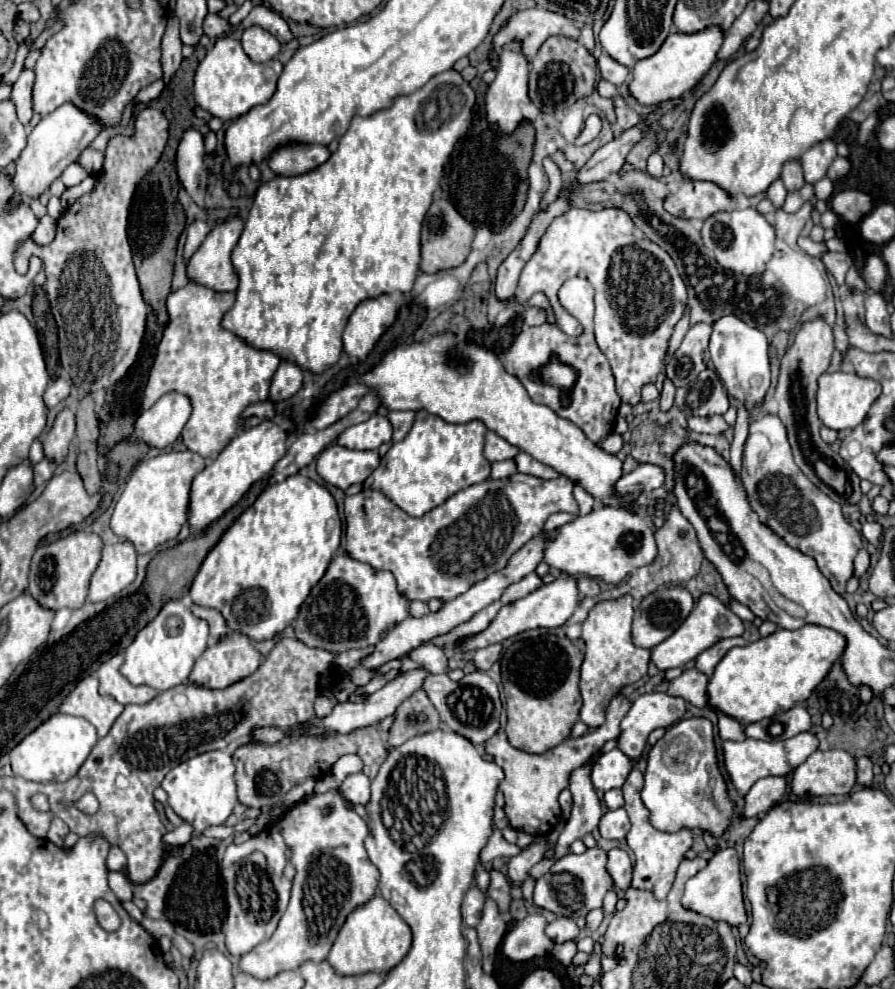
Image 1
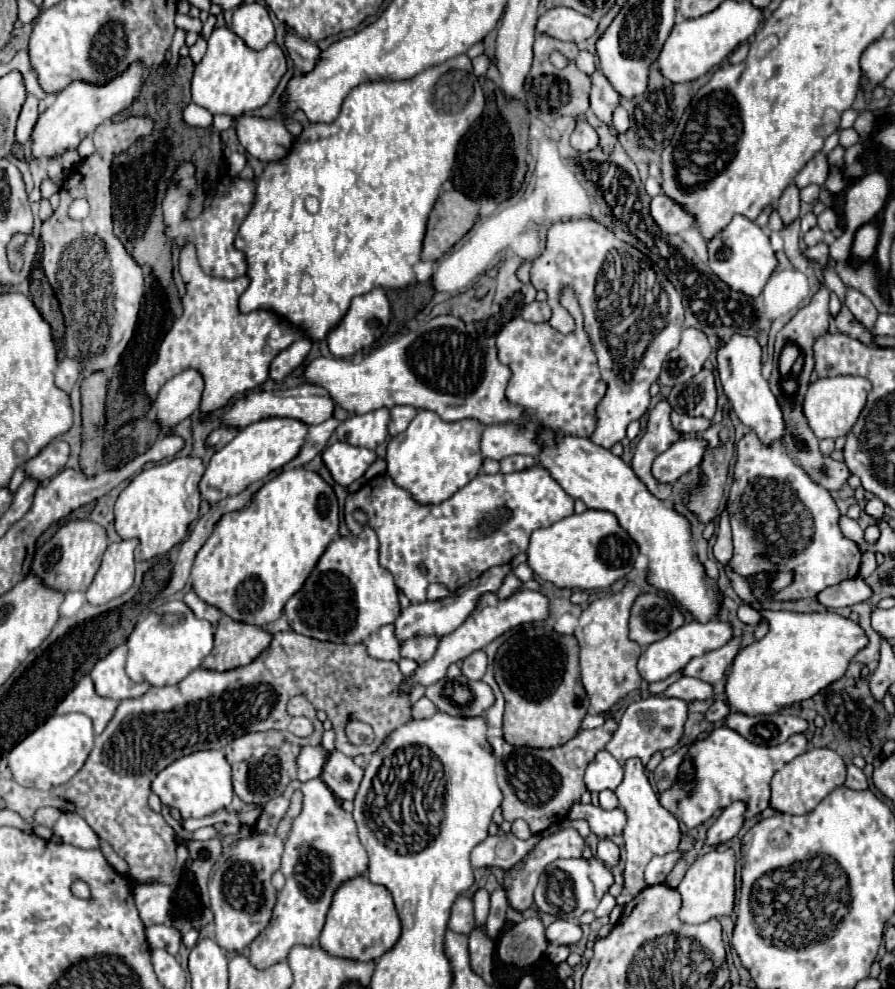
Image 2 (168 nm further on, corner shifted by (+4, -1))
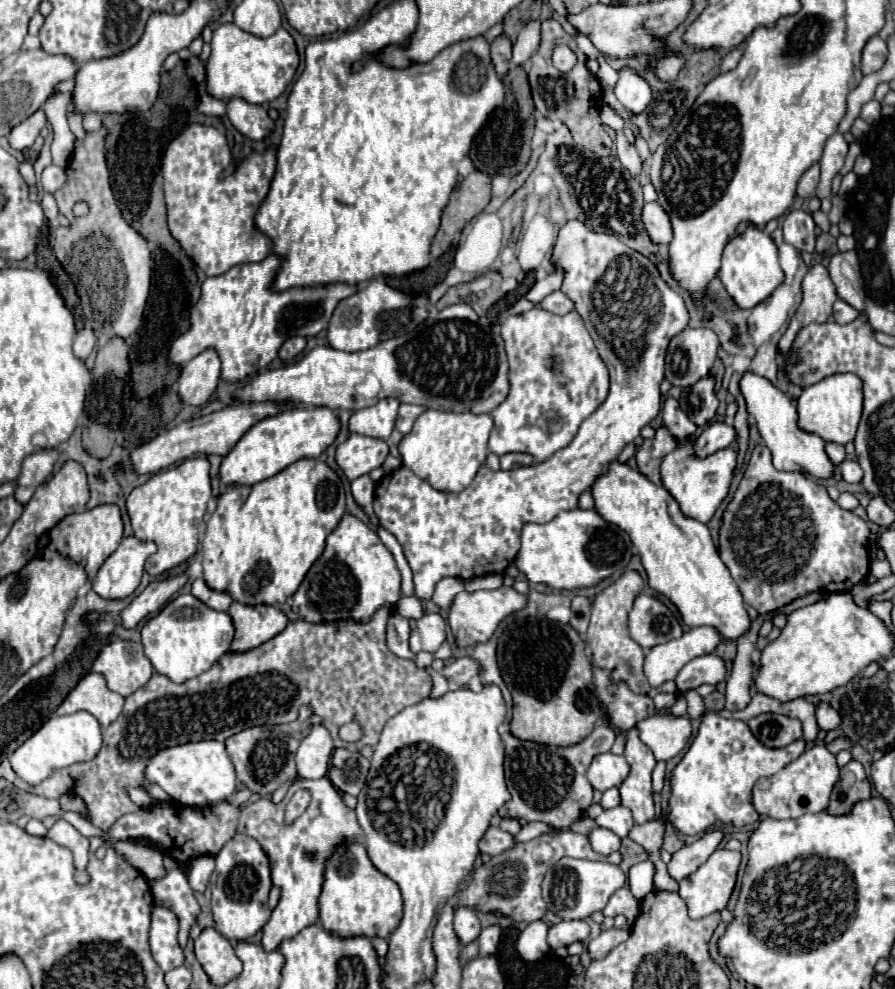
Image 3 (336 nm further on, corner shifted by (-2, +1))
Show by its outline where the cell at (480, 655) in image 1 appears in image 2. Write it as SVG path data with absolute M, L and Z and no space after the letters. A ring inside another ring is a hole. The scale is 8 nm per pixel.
M476 651L462 661L462 675L466 675L472 681L478 681L486 673L486 665L488 665L486 651Z

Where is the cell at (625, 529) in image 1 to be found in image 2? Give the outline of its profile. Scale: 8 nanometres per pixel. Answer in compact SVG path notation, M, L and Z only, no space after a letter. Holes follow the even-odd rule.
M586 509L580 515L570 515L546 529L536 529L530 537L528 565L534 573L558 587L570 589L608 589L618 579L626 577L638 557L638 545L622 531L616 515L610 511Z

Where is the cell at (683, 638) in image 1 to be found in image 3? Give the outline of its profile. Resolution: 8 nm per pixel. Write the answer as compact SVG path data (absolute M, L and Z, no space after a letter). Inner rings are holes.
M696 627L688 629L680 639L652 647L644 663L648 683L660 687L664 681L674 679L688 661L712 653L720 641L722 639L714 627Z

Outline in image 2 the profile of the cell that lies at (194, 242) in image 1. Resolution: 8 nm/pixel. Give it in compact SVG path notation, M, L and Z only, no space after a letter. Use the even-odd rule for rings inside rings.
M186 243L180 249L180 275L186 283L186 295L182 297L184 311L166 333L156 363L146 371L144 391L150 399L154 399L158 389L174 375L186 369L196 369L204 379L200 419L206 421L210 413L226 407L236 395L266 383L274 355L290 347L290 343L300 339L302 333L270 311L252 311L242 315L238 311L238 297L248 287L248 277L228 281L204 275L196 261L196 253L190 251L190 245L192 243Z

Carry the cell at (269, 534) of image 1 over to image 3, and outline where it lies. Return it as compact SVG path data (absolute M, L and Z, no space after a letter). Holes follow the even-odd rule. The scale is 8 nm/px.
M320 459L294 461L278 475L254 485L230 485L228 491L218 497L218 505L206 521L206 533L202 539L202 567L208 587L226 591L232 599L246 605L284 603L296 593L304 573L308 573L316 557L324 551L324 541L328 533L336 529L344 511L346 497L342 481Z

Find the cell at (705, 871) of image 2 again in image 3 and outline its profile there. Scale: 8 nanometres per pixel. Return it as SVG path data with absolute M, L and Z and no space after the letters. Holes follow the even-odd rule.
M716 849L704 865L698 867L692 875L688 875L684 881L680 881L680 897L688 905L688 915L692 919L706 917L714 911L722 911L732 895L734 883L736 883L736 873L740 865L740 851L728 851L728 849Z

